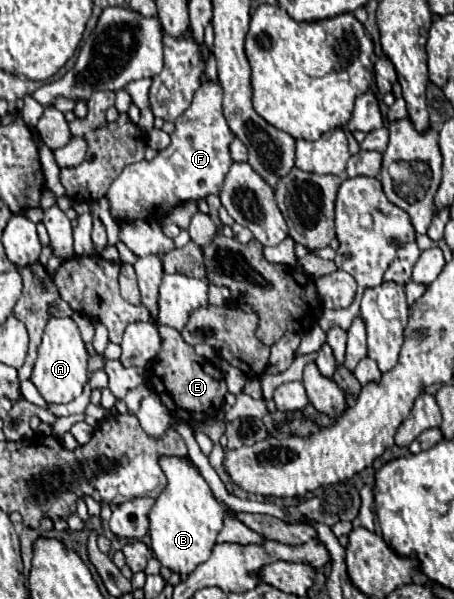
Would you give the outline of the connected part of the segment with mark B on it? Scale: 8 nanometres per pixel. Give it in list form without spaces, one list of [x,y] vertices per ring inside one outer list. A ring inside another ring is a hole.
[[[162,457],[160,467],[168,477],[168,487],[160,493],[150,511],[152,551],[156,559],[170,571],[188,575],[210,557],[216,537],[222,531],[224,509],[216,501],[200,471],[188,459]]]

